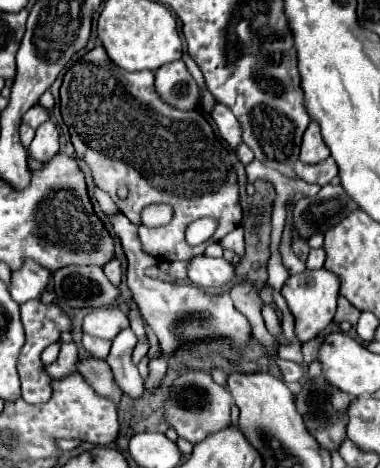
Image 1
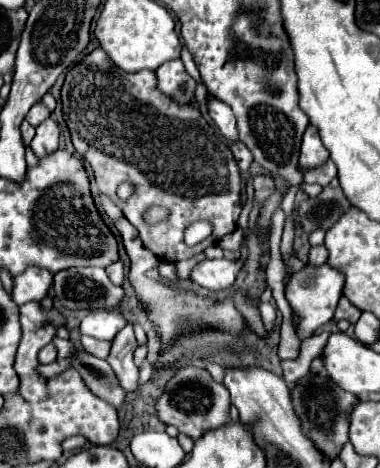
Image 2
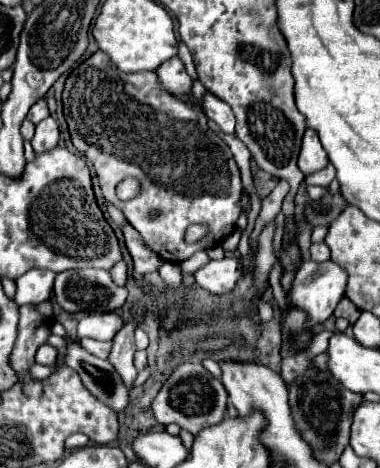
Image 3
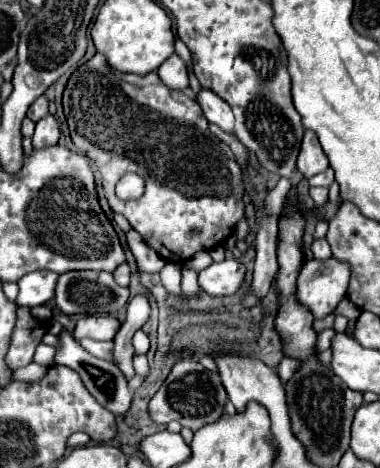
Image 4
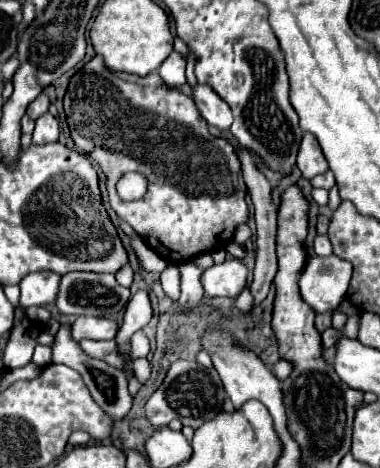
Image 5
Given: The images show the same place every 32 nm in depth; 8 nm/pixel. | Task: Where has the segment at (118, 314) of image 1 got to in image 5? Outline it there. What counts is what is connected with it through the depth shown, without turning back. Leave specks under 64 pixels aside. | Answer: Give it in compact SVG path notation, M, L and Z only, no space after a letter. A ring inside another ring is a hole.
M78 318L72 324L72 338L76 342L90 338L90 340L108 340L114 338L118 332L118 324L112 318Z

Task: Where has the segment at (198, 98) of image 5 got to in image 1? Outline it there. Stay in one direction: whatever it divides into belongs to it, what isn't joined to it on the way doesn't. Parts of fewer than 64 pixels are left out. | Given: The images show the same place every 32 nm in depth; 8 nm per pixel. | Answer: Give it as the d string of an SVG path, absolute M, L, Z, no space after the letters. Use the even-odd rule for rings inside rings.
M216 104L214 106L212 118L214 118L216 126L218 126L220 136L230 144L230 148L234 152L242 144L242 128L240 128L240 122L232 114L232 110L226 108L226 106L222 106L222 104Z

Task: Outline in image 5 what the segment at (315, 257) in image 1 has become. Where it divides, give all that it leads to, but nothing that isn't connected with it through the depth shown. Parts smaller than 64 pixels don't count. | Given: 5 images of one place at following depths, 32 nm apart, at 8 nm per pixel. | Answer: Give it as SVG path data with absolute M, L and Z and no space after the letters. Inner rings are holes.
M316 236L314 252L316 252L316 256L330 256L332 254L332 246L328 242L328 236Z

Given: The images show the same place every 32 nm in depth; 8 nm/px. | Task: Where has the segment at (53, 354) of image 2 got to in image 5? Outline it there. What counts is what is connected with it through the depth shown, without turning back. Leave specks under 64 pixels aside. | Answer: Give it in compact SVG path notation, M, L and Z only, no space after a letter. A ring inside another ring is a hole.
M38 344L34 350L32 362L40 367L45 367L51 364L52 360L52 348L46 345Z

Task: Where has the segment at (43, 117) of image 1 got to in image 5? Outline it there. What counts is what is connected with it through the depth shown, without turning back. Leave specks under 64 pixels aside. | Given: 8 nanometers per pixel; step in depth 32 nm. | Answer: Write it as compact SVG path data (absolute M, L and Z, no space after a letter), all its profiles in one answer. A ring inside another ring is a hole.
M40 94L40 96L28 106L28 112L26 112L26 114L28 114L32 120L38 120L42 114L48 112L48 106L50 106L48 96L46 96L46 94Z

